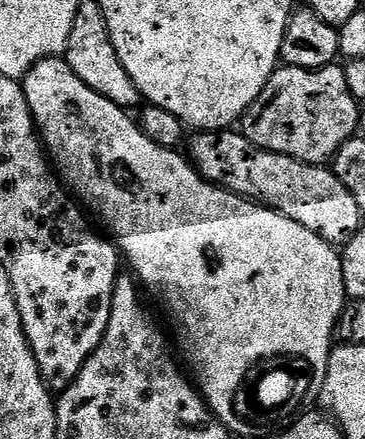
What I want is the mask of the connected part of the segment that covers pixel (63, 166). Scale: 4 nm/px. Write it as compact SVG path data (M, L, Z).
M46 57L43 61L38 61L27 72L27 76L22 78L21 84L42 144L45 146L58 176L65 182L66 188L84 206L91 205L92 211L103 220L104 227L108 229L106 232L109 234L110 240L117 246L120 254L125 258L126 264L127 261L131 264L132 270L130 269L130 272L137 278L138 284L146 292L148 289L161 304L171 308L171 317L175 320L176 327L179 328L179 341L183 344L183 353L187 356L188 363L191 364L192 370L190 369L190 372L193 374L194 384L201 387L207 408L214 413L216 419L224 423L236 420L237 402L241 397L244 380L249 374L256 372L257 367L272 359L302 359L312 370L326 370L331 358L333 338L337 333L337 319L343 316L345 306L349 301L343 278L343 258L336 246L313 235L313 231L301 227L301 223L281 215L276 209L269 209L266 205L249 201L245 197L239 197L236 193L211 184L199 174L199 170L184 154L182 157L182 152L166 149L153 143L153 139L149 139L140 131L138 124L133 120L132 114L128 110L117 107L117 103L109 103L109 99L97 95L97 91L85 87L85 83L81 83L81 79L77 79L77 75L73 75L66 60L59 57Z

